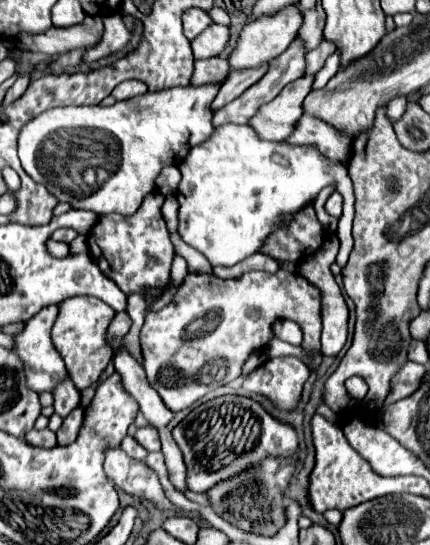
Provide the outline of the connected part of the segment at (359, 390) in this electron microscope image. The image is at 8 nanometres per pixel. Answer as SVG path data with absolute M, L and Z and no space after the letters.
M353 376L346 380L345 387L351 398L358 400L358 402L364 400L368 392L368 385L360 378L360 376Z

